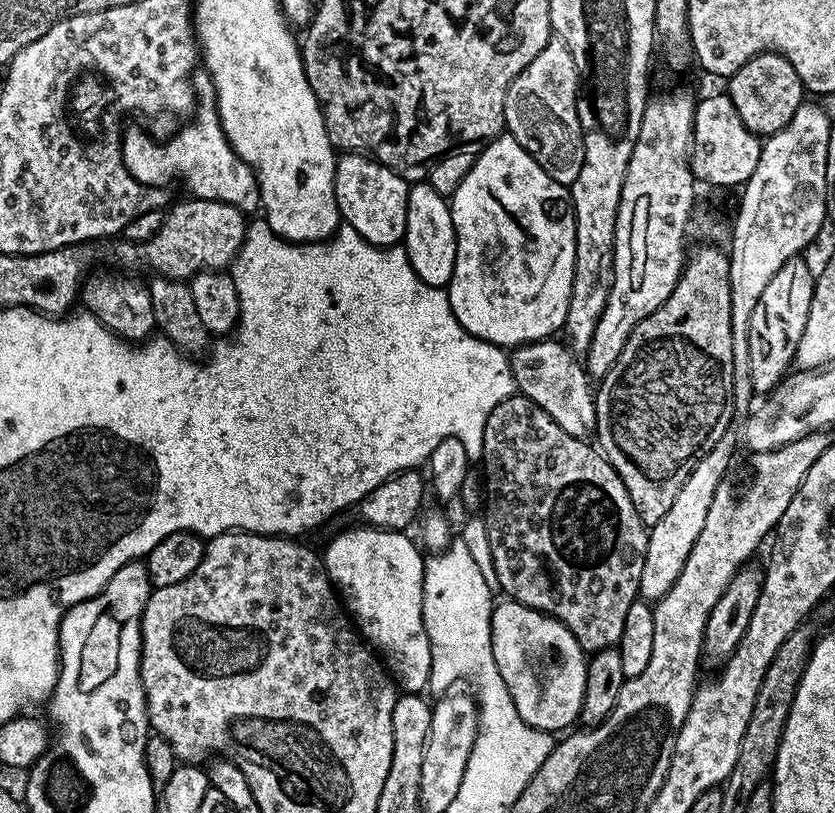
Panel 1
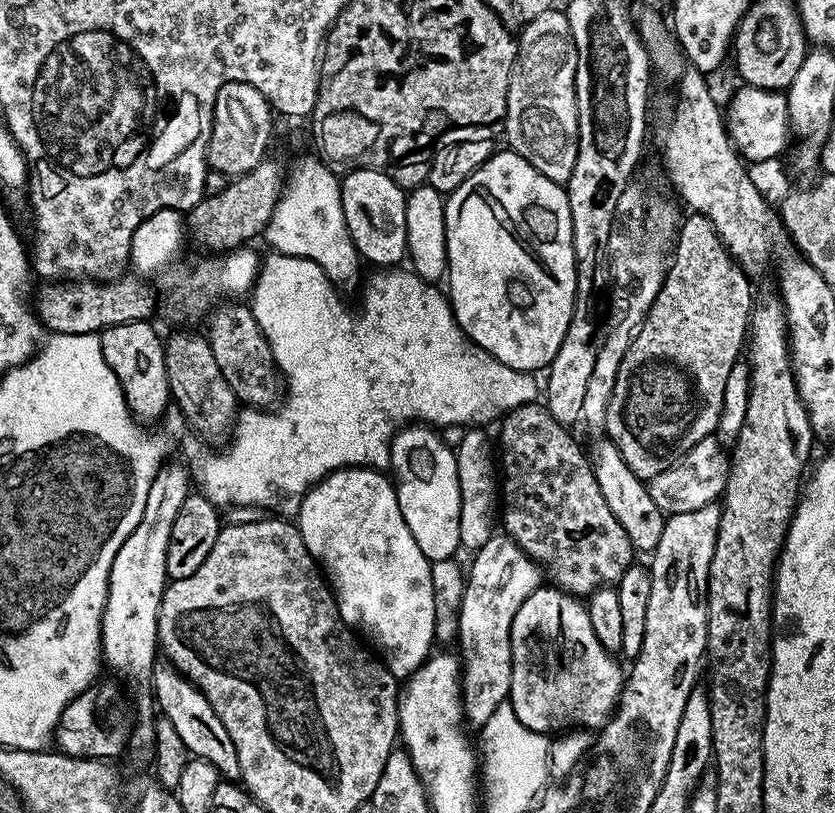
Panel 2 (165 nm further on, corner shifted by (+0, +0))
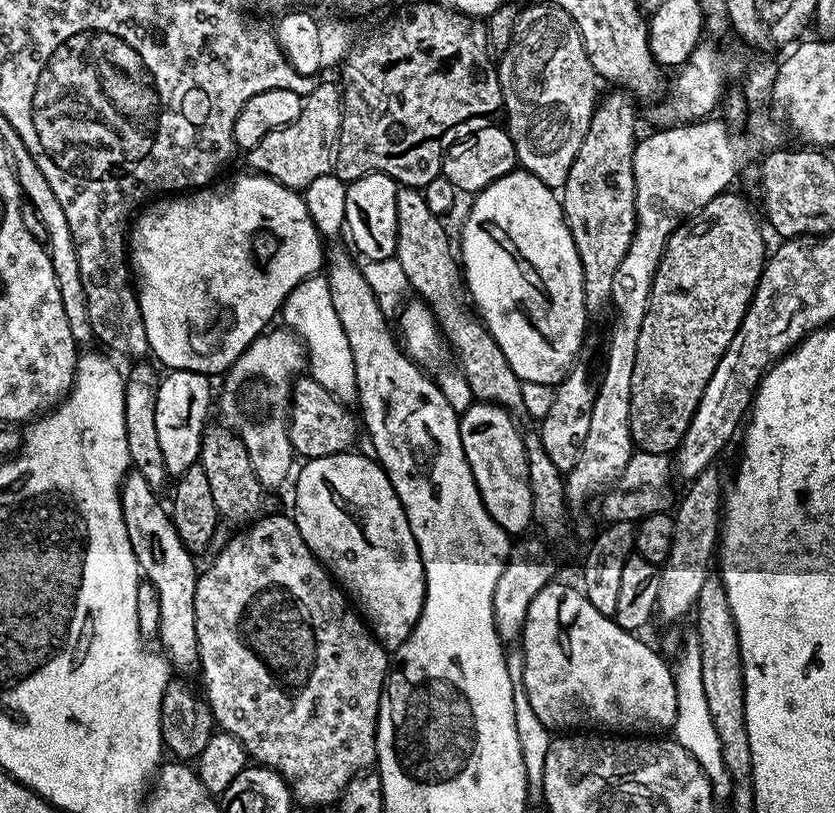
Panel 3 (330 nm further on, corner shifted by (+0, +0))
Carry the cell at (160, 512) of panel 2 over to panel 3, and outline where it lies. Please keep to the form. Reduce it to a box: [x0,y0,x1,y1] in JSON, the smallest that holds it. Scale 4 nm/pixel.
[154,370,214,478]

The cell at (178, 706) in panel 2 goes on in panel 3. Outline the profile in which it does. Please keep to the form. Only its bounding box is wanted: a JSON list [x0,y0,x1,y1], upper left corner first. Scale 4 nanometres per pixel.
[120,470,200,677]

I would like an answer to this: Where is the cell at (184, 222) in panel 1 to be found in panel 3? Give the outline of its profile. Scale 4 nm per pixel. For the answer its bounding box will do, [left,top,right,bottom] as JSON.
[247,83,345,190]

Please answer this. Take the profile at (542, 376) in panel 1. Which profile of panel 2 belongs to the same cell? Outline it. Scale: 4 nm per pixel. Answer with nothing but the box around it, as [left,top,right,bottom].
[594,438,666,554]

